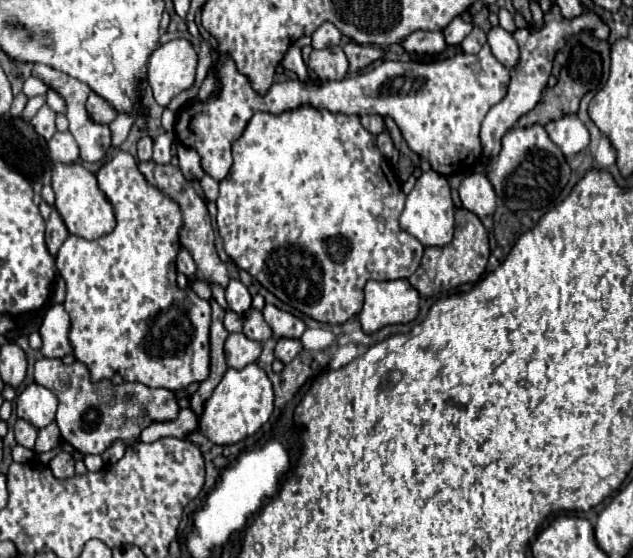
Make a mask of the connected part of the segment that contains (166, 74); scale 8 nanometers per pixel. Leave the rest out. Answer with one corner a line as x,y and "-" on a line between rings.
186,38
158,46
148,62
148,82
160,106
168,106
172,96
190,90
196,82
198,54

